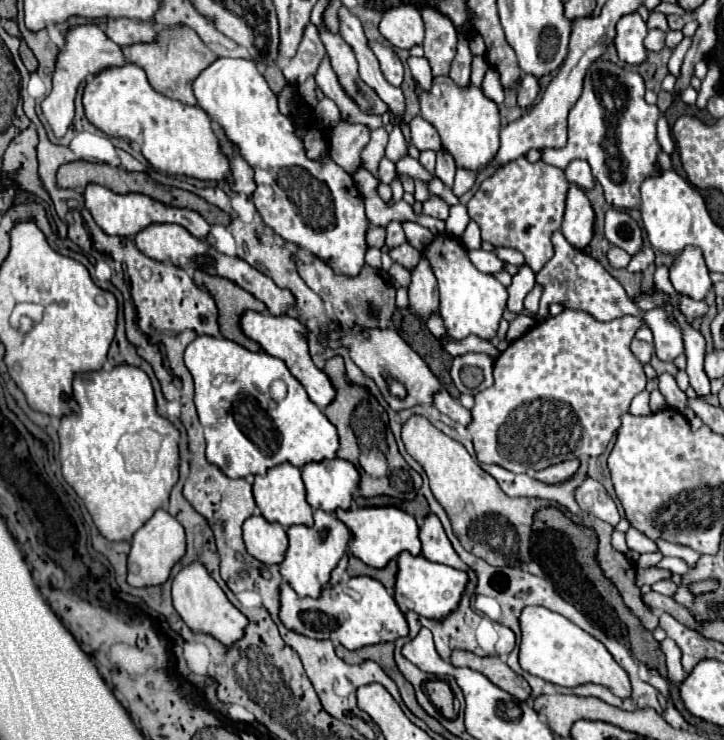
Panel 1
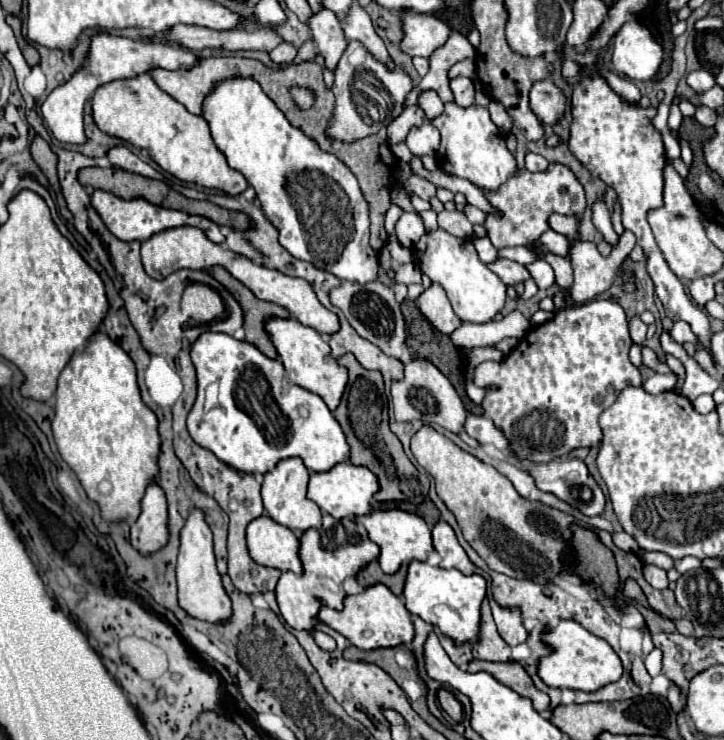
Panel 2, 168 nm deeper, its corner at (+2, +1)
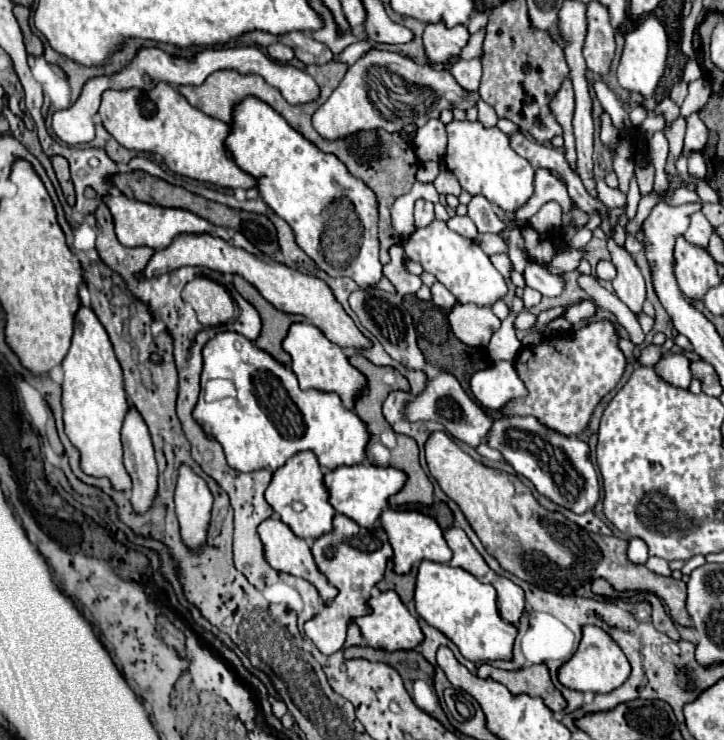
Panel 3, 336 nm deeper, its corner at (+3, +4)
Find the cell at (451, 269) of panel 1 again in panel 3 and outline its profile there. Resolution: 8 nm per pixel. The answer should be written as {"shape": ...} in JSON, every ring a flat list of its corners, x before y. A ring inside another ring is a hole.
{"shape":[[434,220,426,228,418,228,406,242,404,242,406,256,422,264,422,268,436,276,460,304,476,304,476,306,492,306,496,300,504,298,508,288,502,274,492,266,488,254,470,238,454,234,446,222]]}

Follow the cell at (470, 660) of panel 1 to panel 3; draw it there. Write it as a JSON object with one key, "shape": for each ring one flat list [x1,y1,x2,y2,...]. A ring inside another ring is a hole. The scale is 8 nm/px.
{"shape":[[482,664,476,674,480,678,492,678,504,684,512,694,524,692,530,696,540,696,552,712,560,712,566,706,566,700,550,682,548,668,544,664,532,664,520,670,500,670,490,664]]}

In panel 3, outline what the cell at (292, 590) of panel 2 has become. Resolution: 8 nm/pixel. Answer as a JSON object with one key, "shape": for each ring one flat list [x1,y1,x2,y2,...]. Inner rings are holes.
{"shape":[[336,514,334,530,314,540,312,556,316,560,318,570,326,576,326,580,338,588,338,596,334,598,334,602,322,606,322,610,304,624,304,634,316,644,316,648,322,654,334,654,344,646,346,626,350,624,350,620,370,612,366,604,370,598,370,590,382,578,386,562,388,558,392,558,392,548,388,544,386,532,380,526,360,528,354,520]]}

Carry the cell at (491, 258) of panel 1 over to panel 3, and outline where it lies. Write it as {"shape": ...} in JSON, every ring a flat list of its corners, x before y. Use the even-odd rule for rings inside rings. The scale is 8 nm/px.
{"shape":[[534,262,526,264,522,276,524,276,526,286,538,290,542,296,558,296,564,286,560,276,546,272,546,268,542,268,542,266,534,266]]}

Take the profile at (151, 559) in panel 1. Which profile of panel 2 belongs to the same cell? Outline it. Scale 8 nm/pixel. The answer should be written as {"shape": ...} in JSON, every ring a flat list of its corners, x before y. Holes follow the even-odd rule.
{"shape":[[151,481,141,499,141,513,131,525,131,543,149,555,167,543,167,501,161,485]]}

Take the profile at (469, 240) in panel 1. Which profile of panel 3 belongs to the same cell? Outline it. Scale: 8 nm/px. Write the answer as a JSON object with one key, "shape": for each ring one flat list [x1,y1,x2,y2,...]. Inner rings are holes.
{"shape":[[492,254,490,256,490,262,494,264,494,268,504,276,504,278,510,278,510,260,508,260,508,254]]}

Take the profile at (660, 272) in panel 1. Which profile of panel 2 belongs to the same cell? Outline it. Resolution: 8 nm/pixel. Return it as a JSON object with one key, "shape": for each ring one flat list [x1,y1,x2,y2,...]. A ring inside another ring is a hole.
{"shape":[[677,321,673,325,673,331,671,331,671,339,675,343,683,343,683,341,691,341,695,347,701,347,699,341,695,341,695,337,691,337,691,329,687,329,687,325,683,325,681,321]]}

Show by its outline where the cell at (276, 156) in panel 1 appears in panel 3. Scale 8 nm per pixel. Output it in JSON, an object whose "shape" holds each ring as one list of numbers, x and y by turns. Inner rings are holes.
{"shape":[[246,98,238,110,234,110,234,122,228,122,230,134,226,136,226,154,234,158,236,166,256,178,260,196,264,202,288,222,294,232,296,244,308,254,308,258,324,270,328,276,348,276,360,288,372,286,382,278,382,264,378,260,378,200,376,194,360,180,354,178,334,154,322,154,310,140,302,138,272,106,258,102,258,98]]}

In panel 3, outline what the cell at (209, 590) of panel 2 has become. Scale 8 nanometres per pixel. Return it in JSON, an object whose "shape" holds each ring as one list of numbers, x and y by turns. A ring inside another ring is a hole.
{"shape":[[180,466,176,484,176,516,184,546,200,550,206,546,206,530,210,526,212,494,206,482,188,466]]}

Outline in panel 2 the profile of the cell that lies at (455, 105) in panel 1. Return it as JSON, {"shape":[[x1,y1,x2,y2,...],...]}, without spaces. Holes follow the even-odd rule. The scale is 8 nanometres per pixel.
{"shape":[[447,103,443,115,433,119,433,125,441,131,441,147,437,153,437,167,449,175,471,181,483,191,497,191,507,179,517,175,517,161,505,147,503,131,491,121,485,107,473,105,463,109,455,103]]}

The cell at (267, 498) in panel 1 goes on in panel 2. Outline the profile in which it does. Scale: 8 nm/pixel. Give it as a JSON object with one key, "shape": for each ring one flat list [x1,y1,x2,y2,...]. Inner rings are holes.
{"shape":[[299,457,283,459,283,461,279,461,279,465,273,471,265,473,261,497,263,497,263,505,265,505,265,511,269,513,269,517,273,521,277,521,279,525,285,525,297,533,303,533,311,527,319,529,323,513,315,501,307,499,307,483,309,483,309,471]]}

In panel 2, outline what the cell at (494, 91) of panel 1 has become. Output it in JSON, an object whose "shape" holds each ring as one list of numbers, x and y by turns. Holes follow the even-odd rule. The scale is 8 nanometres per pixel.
{"shape":[[491,101,491,105,489,105,489,113,491,113,493,123,495,123,501,131,505,131,505,133,511,131,513,121,511,121,511,117,507,115,507,111,503,109,503,105,499,105,497,101]]}

